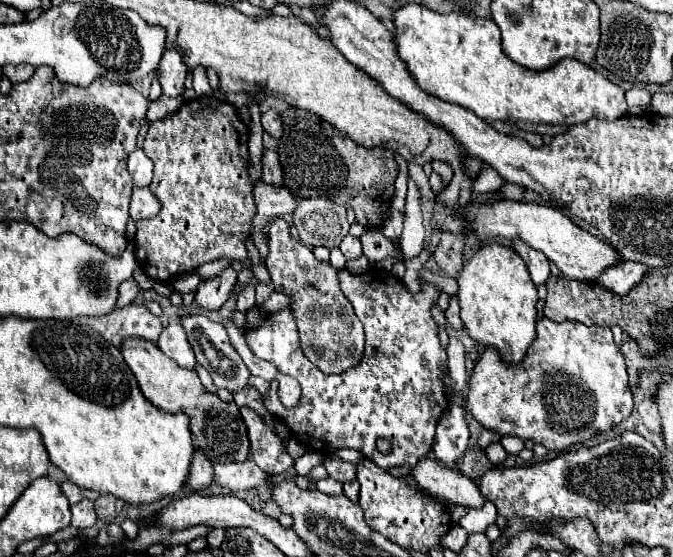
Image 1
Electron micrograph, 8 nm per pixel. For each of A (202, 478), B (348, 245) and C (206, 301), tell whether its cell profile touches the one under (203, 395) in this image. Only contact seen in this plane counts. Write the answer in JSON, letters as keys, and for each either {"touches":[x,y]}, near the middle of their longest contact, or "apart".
{"A":{"touches":[205,454]},"B":"apart","C":"apart"}

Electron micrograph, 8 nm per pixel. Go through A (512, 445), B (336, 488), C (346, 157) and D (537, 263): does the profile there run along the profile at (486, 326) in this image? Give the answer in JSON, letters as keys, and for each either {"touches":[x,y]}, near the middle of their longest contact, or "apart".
{"A":"apart","B":"apart","C":"apart","D":{"touches":[526,265]}}

